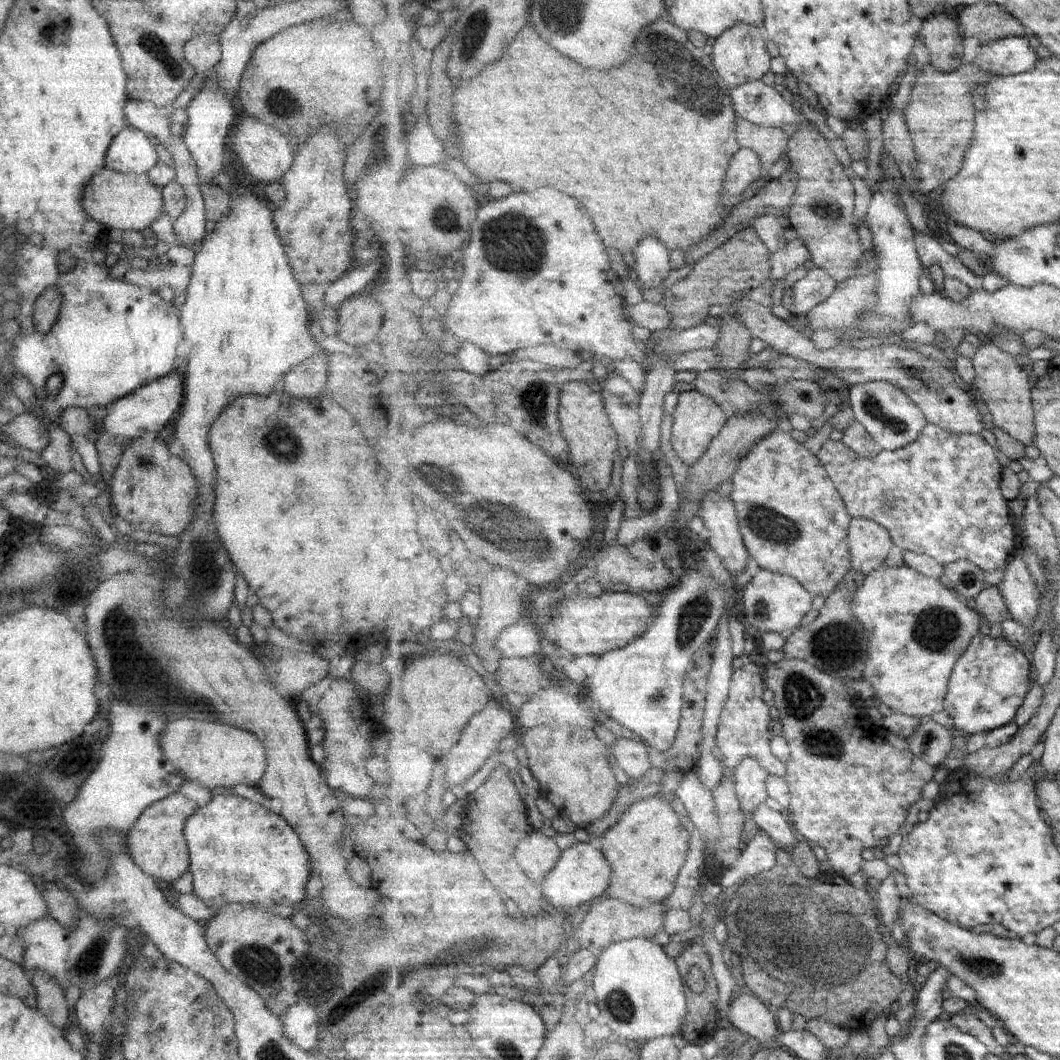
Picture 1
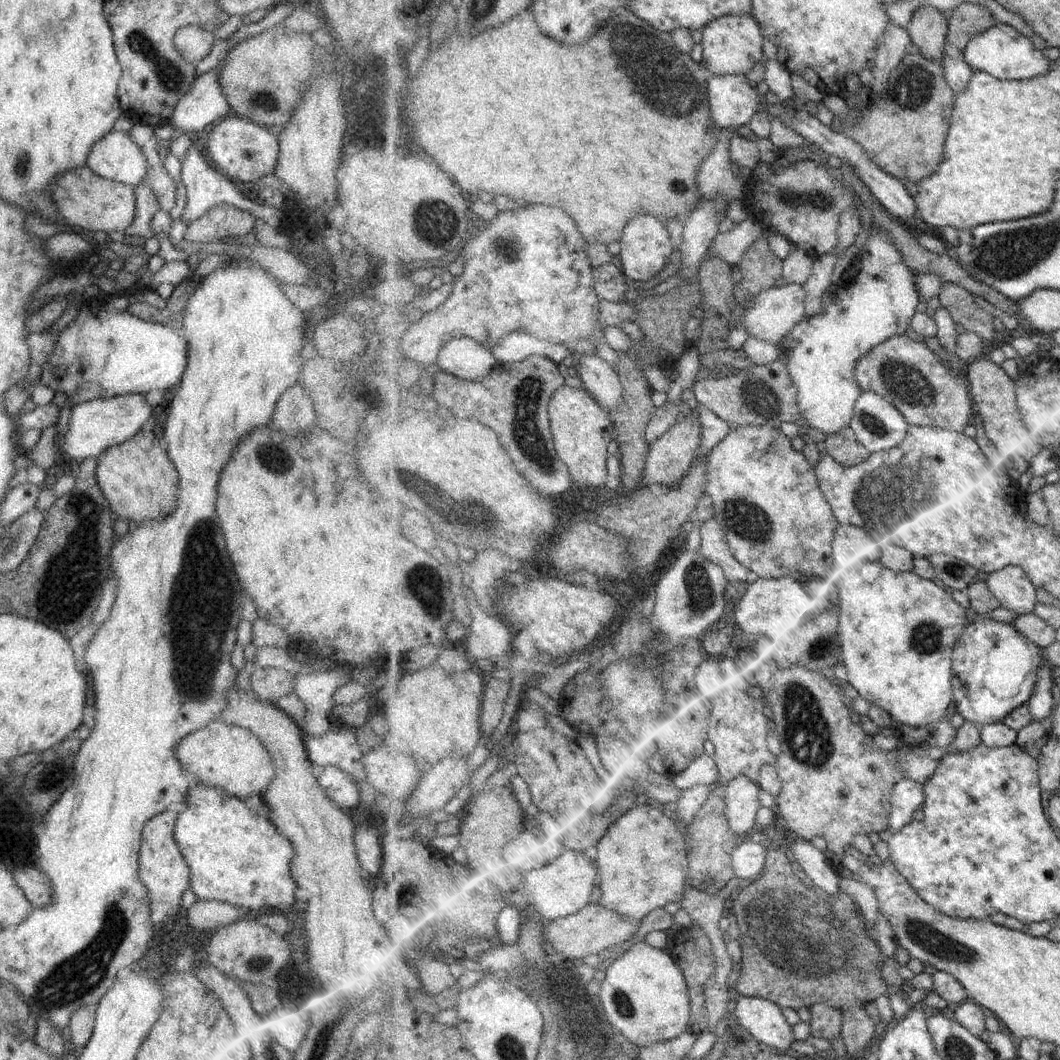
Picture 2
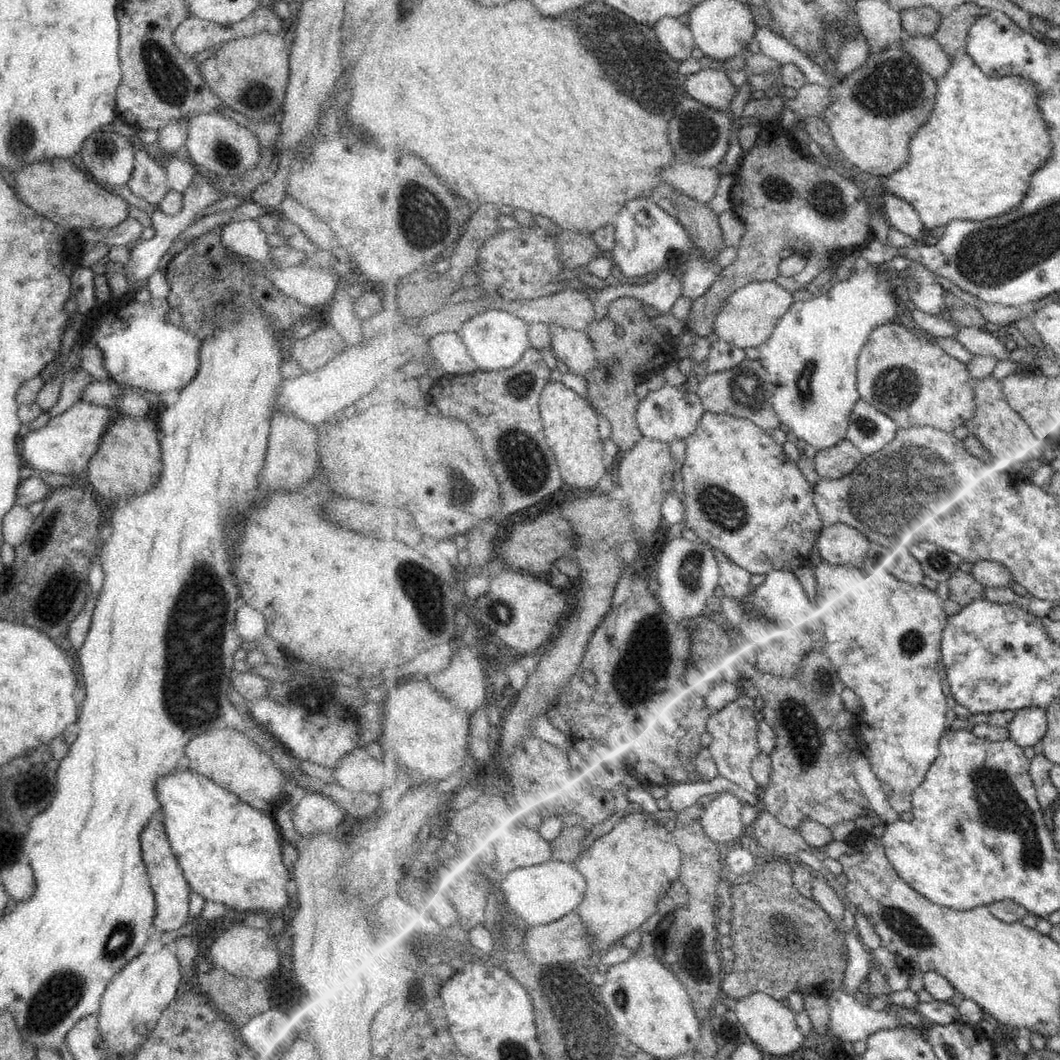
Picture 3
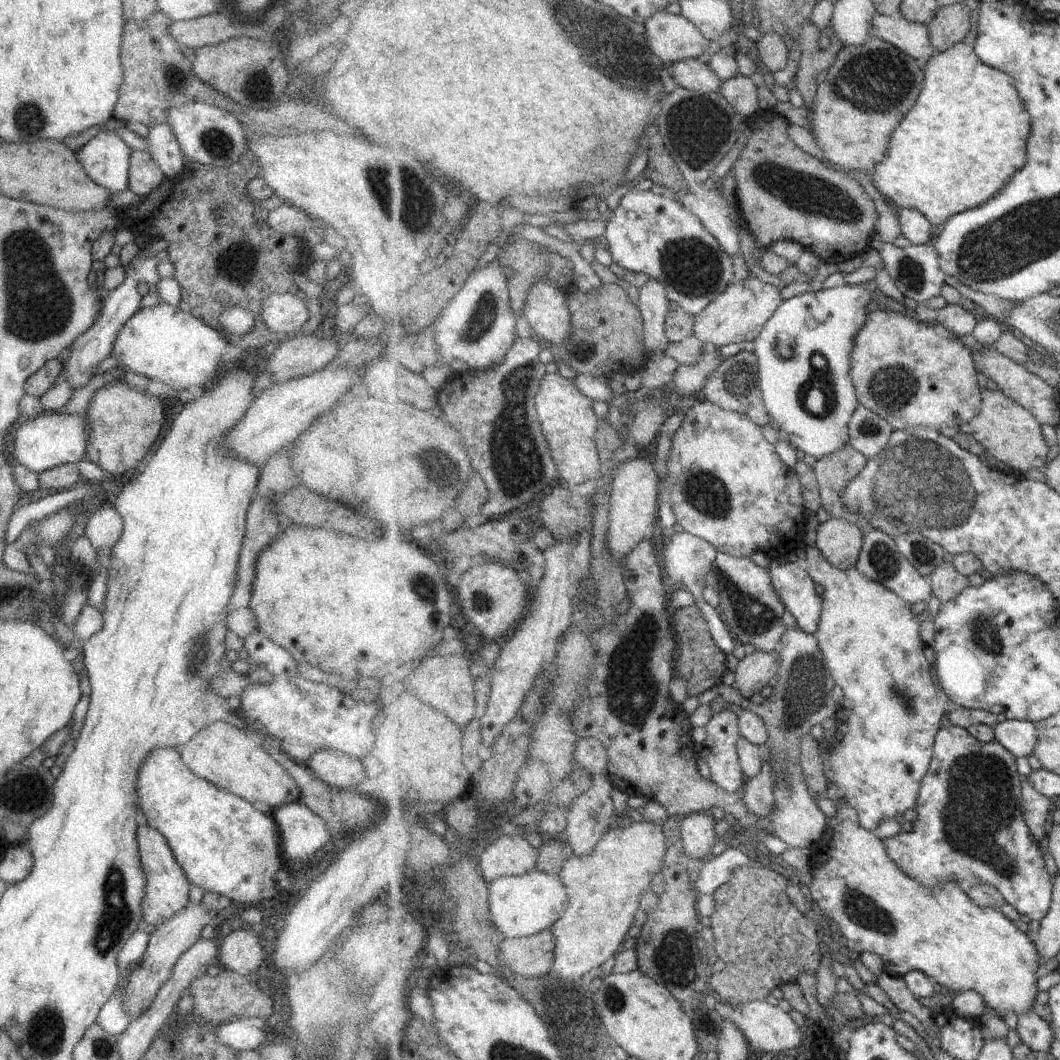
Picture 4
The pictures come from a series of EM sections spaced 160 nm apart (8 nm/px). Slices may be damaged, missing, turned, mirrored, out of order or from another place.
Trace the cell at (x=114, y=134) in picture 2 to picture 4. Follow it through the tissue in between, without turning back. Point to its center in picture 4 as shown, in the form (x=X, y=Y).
(x=106, y=158)

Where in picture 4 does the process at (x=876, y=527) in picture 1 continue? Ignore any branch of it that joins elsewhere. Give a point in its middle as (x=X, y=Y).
(x=842, y=543)

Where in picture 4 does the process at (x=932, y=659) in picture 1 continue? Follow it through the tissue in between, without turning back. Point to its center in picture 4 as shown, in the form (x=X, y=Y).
(x=887, y=730)

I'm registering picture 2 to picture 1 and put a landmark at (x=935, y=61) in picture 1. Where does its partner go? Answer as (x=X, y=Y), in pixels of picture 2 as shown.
(x=932, y=63)

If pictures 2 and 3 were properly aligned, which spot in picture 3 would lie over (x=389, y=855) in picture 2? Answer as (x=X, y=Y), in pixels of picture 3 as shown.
(x=389, y=856)

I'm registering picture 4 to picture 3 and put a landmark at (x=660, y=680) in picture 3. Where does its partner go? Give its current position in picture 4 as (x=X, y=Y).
(x=663, y=677)

